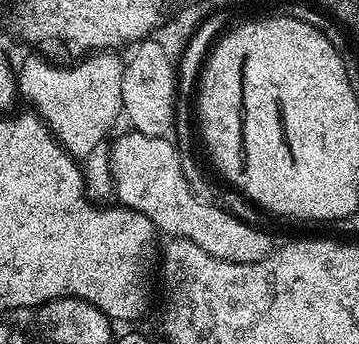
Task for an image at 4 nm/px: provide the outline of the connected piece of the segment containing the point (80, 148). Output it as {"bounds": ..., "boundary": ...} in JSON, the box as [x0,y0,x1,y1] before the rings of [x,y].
{"bounds":[17,51,125,159],"boundary":[[[113,51],[98,52],[90,54],[71,67],[59,67],[53,65],[42,54],[31,53],[25,63],[17,69],[18,94],[29,102],[33,103],[34,112],[41,116],[41,119],[48,124],[50,131],[61,143],[61,146],[76,159],[90,158],[108,135],[117,117],[122,114],[121,86],[125,71],[124,58],[117,56]]]}

